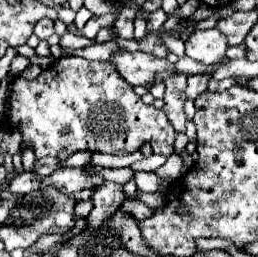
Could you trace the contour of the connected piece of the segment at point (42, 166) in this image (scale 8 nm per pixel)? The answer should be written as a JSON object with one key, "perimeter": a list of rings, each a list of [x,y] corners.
{"perimeter":[[[39,158],[33,164],[33,172],[39,176],[51,176],[55,170],[59,168],[59,160],[57,158]]]}

